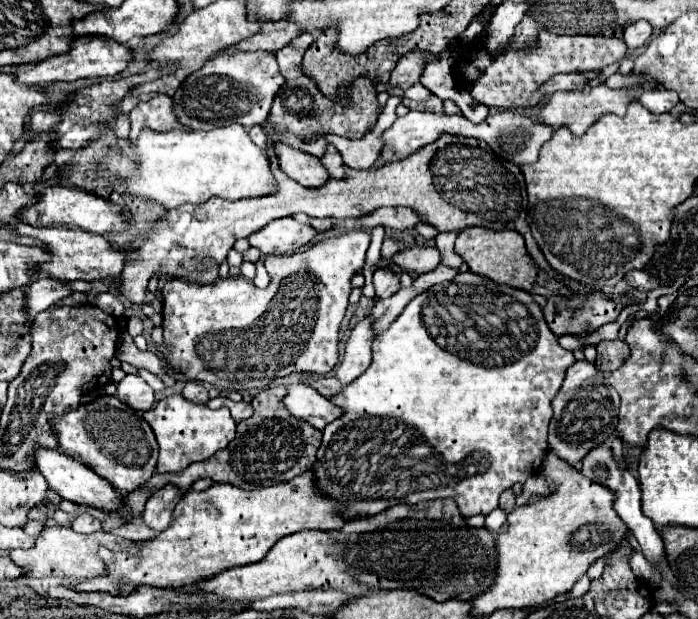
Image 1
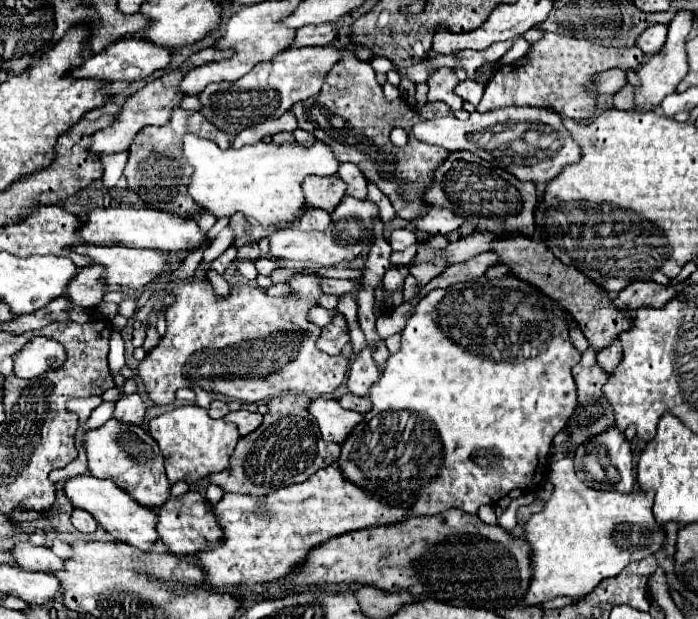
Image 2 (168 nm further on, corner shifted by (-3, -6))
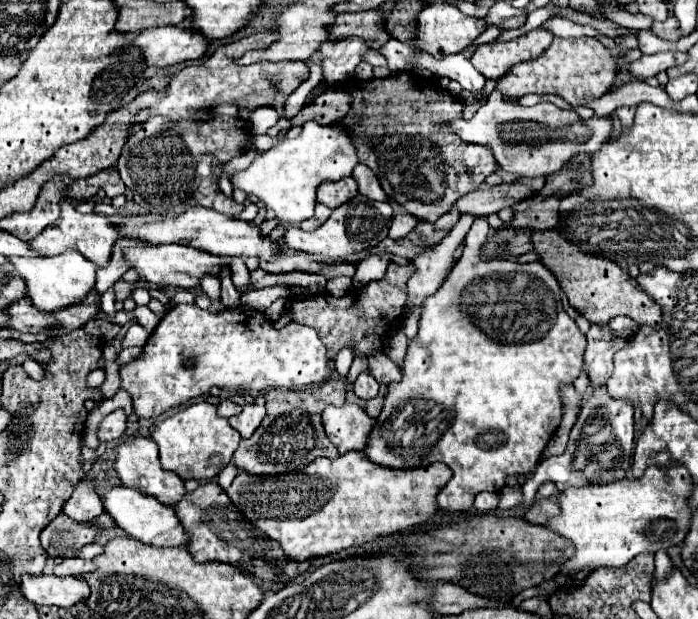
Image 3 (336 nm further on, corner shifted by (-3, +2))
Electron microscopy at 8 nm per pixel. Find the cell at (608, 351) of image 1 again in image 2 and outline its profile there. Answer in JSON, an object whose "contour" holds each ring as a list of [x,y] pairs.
{"contour":[[[615,339],[607,349],[601,349],[597,353],[597,363],[607,371],[611,373],[621,361],[621,345],[619,345],[619,339]]]}

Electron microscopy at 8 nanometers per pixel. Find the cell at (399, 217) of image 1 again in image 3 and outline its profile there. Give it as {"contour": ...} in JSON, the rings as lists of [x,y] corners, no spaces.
{"contour":[[[501,183],[495,187],[483,185],[477,191],[471,191],[463,197],[459,197],[453,207],[459,209],[459,213],[471,213],[473,217],[481,217],[481,215],[489,215],[489,213],[497,213],[503,207],[511,207],[513,203],[523,201],[523,187],[521,185],[509,185],[509,183]]]}

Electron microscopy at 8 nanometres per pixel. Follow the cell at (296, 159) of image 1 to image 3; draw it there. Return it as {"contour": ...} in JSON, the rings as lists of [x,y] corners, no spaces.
{"contour":[[[343,177],[339,181],[323,181],[323,185],[317,187],[317,201],[335,209],[357,195],[357,183],[353,183],[353,177]]]}

